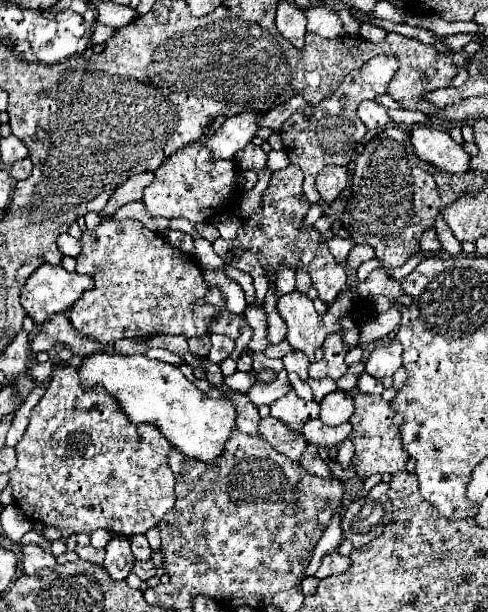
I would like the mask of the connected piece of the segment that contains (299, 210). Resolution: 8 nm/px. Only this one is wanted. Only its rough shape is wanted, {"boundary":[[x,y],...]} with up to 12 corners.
{"boundary":[[297,165],[273,171],[235,239],[275,279],[309,273],[329,305],[347,285],[309,211]]}

